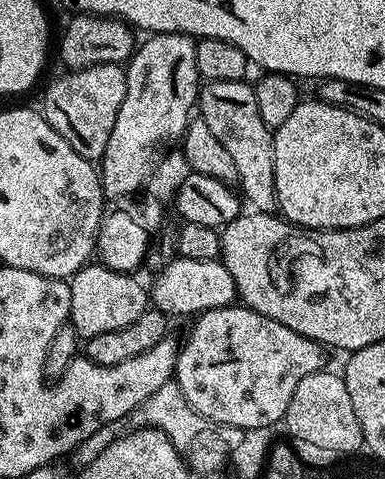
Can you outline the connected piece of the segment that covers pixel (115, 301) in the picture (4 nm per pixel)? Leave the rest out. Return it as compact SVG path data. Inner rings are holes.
M87 265L75 275L71 275L70 317L68 323L83 340L96 337L100 333L112 333L132 325L148 310L148 291L137 283L133 274L114 271L105 265Z

